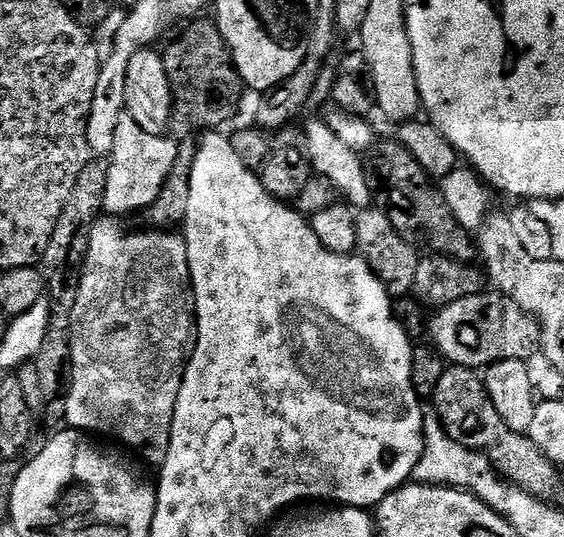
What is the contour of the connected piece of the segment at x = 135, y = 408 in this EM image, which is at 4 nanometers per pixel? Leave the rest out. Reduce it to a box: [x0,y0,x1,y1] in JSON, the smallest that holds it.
[63,217,194,469]

